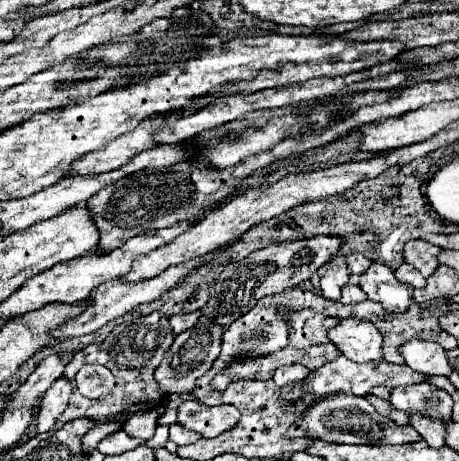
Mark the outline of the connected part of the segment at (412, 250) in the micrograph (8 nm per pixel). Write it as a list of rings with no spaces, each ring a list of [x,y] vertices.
[[[416,239],[416,241],[408,241],[404,245],[404,259],[406,263],[414,265],[424,277],[430,277],[436,269],[438,269],[438,253],[442,249],[436,245],[428,245],[428,241]]]

